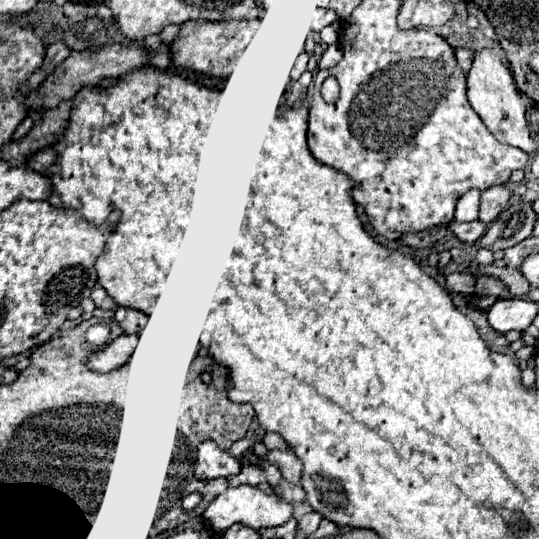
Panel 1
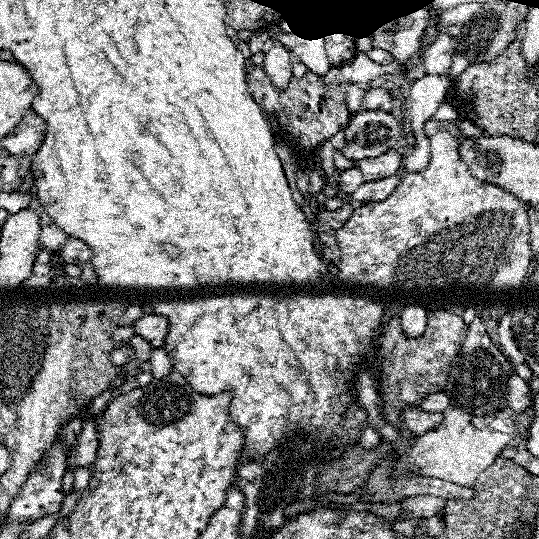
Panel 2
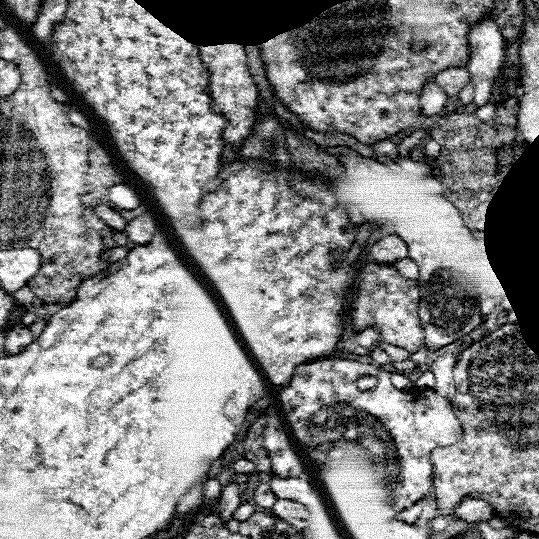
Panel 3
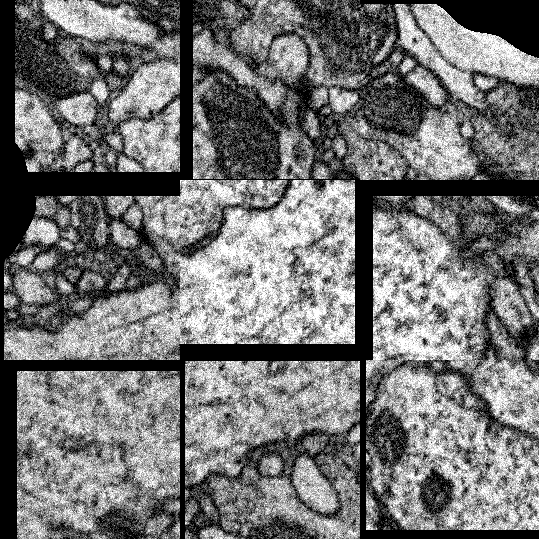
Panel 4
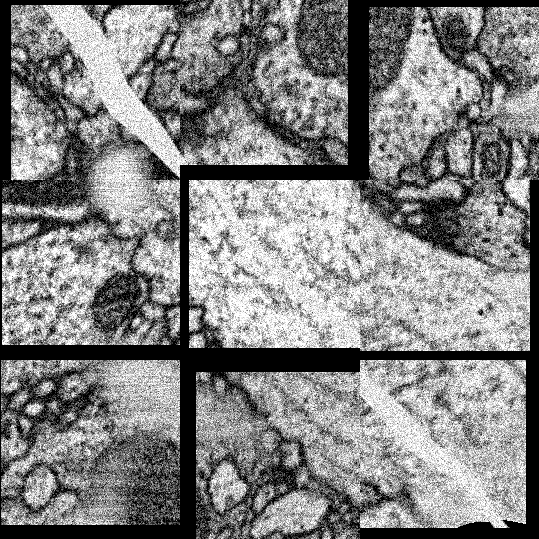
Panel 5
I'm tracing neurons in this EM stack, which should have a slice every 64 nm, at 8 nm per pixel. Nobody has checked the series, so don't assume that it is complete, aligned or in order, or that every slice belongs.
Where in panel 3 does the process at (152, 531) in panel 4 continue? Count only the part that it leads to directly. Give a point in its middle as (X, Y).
(18, 337)

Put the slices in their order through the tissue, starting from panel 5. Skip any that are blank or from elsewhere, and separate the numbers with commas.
5, 2, 3, 1, 4

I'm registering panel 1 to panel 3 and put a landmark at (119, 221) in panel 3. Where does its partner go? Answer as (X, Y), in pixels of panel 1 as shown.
(123, 341)

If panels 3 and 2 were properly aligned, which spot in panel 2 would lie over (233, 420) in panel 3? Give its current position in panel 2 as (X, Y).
(306, 241)

